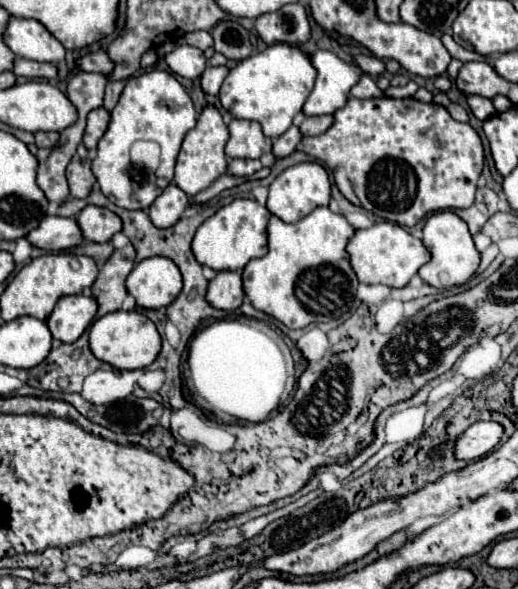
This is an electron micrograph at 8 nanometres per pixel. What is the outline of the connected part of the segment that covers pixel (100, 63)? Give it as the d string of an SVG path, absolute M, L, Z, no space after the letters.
M102 48L95 53L87 53L87 55L79 57L75 63L81 71L95 71L95 73L109 73L111 71L111 59L107 57L107 52Z

